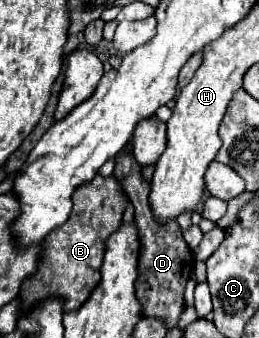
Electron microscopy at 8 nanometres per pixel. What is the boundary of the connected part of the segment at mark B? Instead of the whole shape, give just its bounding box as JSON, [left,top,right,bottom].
[19,176,127,314]

